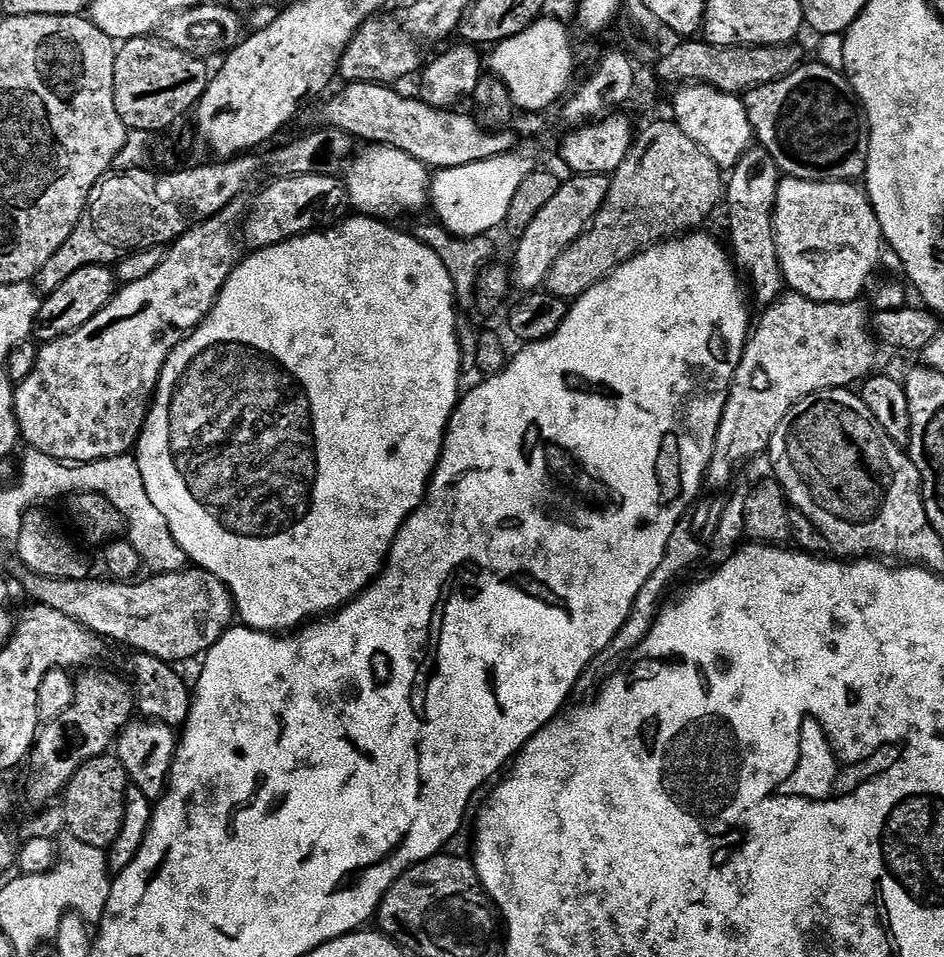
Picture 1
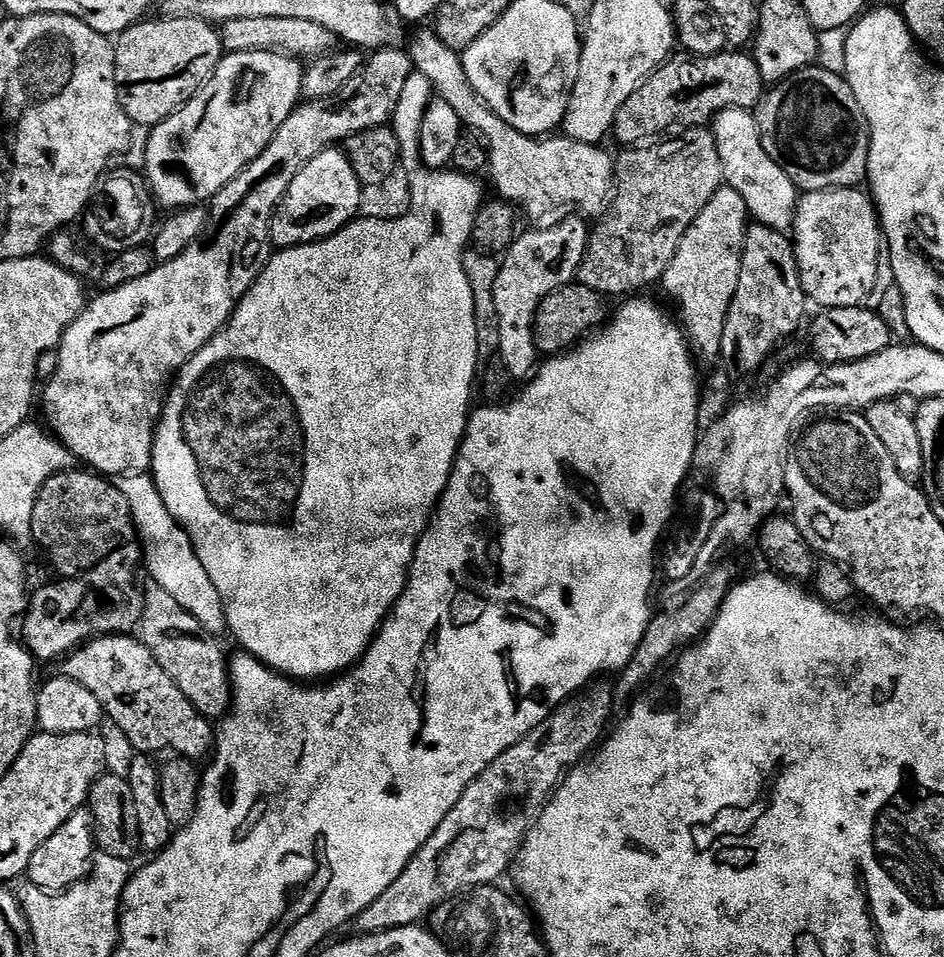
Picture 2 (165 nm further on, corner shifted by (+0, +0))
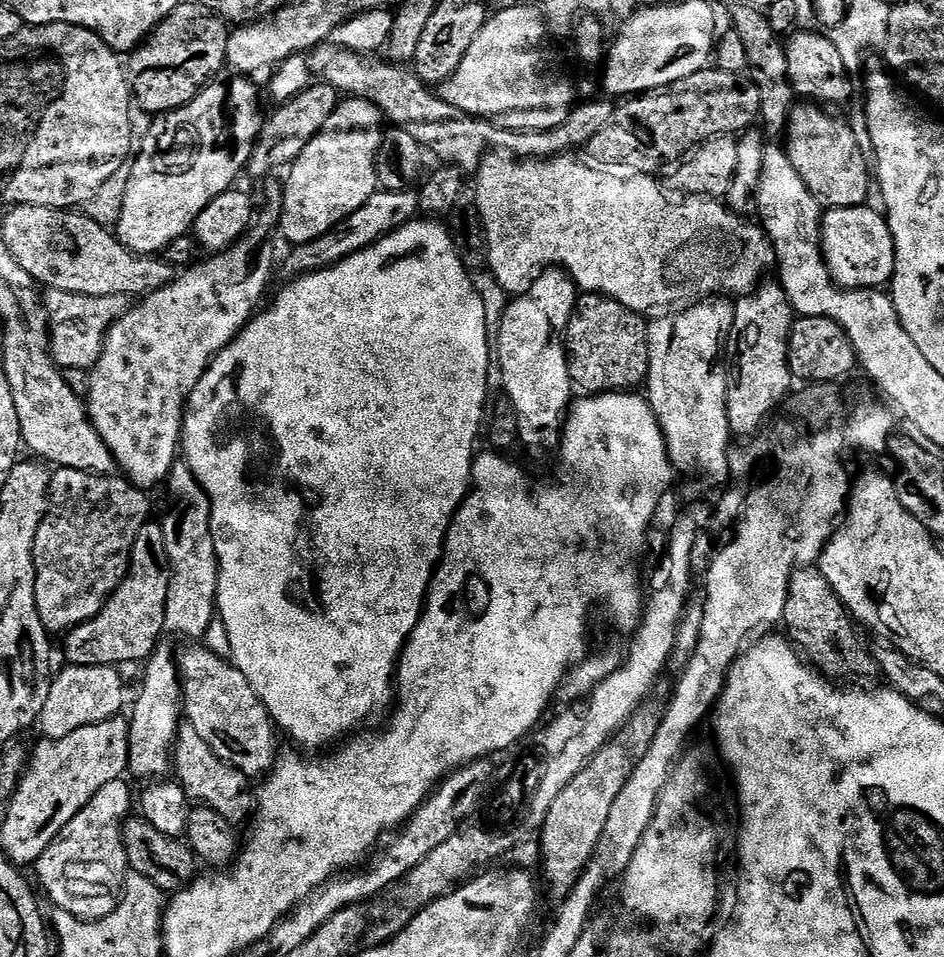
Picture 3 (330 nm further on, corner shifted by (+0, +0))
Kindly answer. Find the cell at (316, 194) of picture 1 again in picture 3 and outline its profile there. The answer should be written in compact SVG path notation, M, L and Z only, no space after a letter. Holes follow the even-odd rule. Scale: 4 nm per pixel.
M344 98L339 101L334 110L334 114L330 114L330 118L326 122L326 126L318 135L309 142L306 150L302 150L302 154L297 158L296 163L287 169L288 181L283 181L282 187L284 190L284 205L280 211L280 222L278 232L281 232L286 239L289 240L289 245L295 246L305 244L306 242L314 242L314 238L322 238L322 234L326 234L334 226L338 226L338 222L342 222L342 218L350 218L350 214L354 214L354 210L358 210L362 205L369 200L378 190L376 183L376 155L380 149L380 144L384 141L385 129L382 125L382 113L380 107L376 104L371 104L368 100L359 98Z

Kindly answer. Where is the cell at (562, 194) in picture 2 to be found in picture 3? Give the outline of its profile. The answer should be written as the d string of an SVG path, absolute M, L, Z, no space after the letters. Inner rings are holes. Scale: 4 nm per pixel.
M489 154L476 169L474 173L474 179L476 179L474 203L480 217L484 242L488 245L486 268L497 279L498 284L502 286L502 290L509 297L515 298L521 296L523 292L527 292L546 268L563 268L572 277L581 293L597 292L600 296L609 296L611 300L630 310L641 314L652 314L657 310L668 310L673 306L687 306L698 300L707 300L710 296L727 296L729 298L747 296L771 273L768 272L771 268L773 271L777 267L776 251L772 245L772 239L765 234L763 227L755 219L745 218L732 211L723 199L684 194L681 195L681 200L671 200L660 189L655 175L642 170L634 170L634 166L601 164L581 156L580 154L561 154L551 158L513 158L508 154Z

